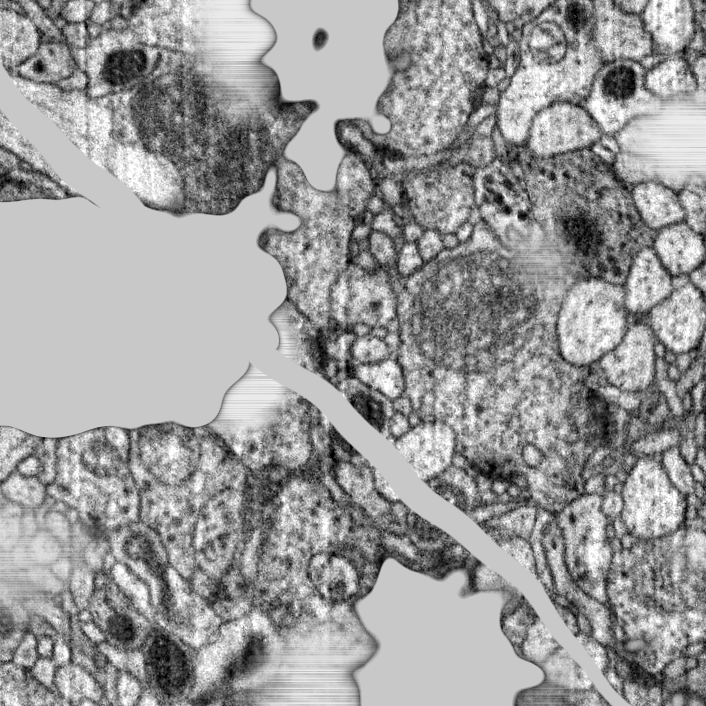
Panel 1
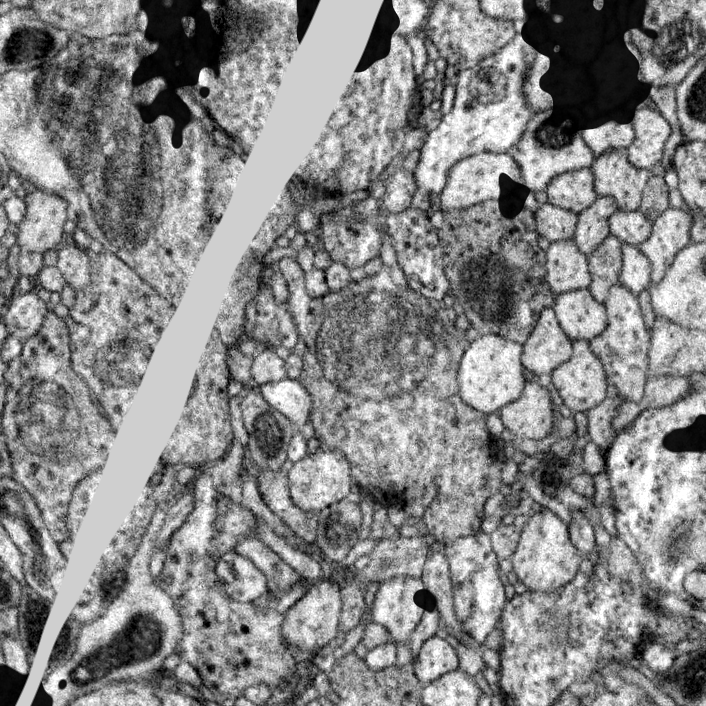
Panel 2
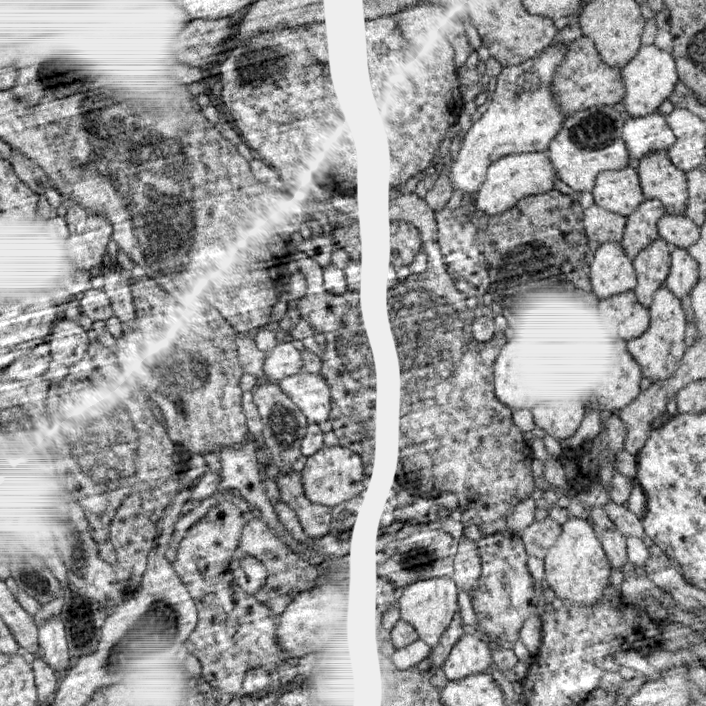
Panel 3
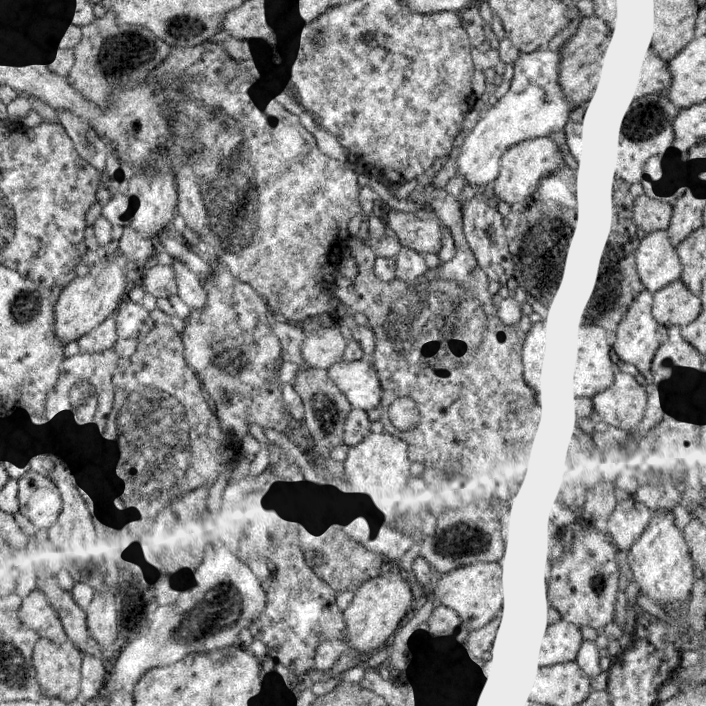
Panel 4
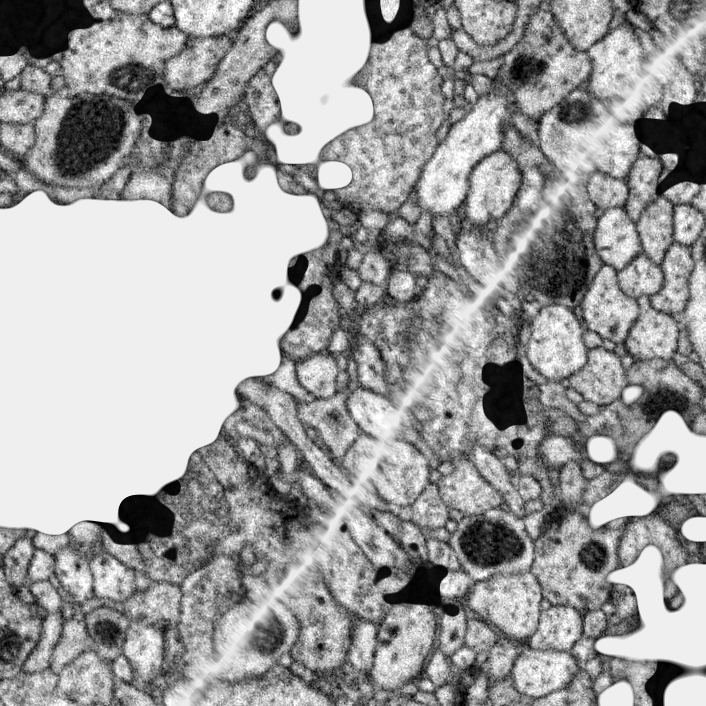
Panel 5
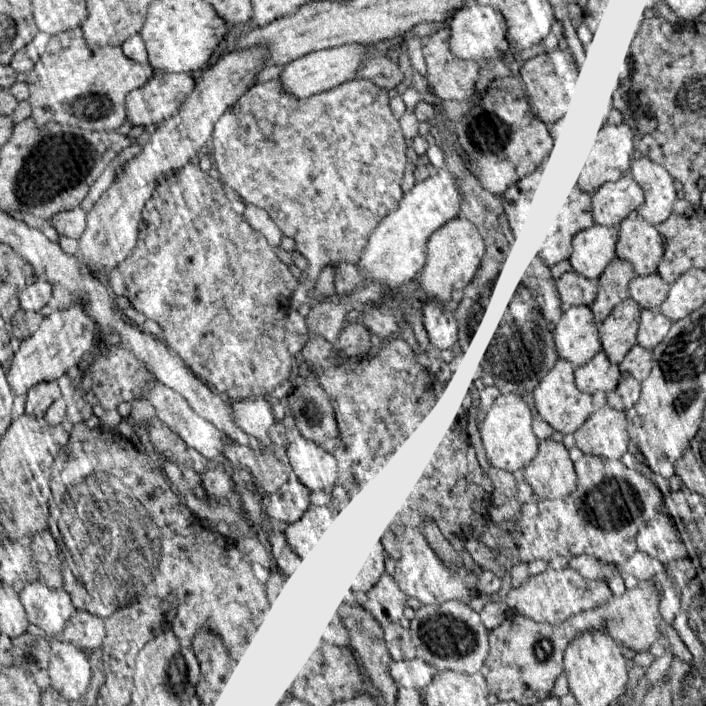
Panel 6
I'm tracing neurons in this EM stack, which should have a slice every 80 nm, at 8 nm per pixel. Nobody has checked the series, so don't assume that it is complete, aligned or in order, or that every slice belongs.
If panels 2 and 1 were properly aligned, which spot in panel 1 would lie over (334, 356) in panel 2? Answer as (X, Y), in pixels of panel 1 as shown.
(429, 328)

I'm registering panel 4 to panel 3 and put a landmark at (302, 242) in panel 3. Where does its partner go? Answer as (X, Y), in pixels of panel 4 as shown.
(355, 230)

